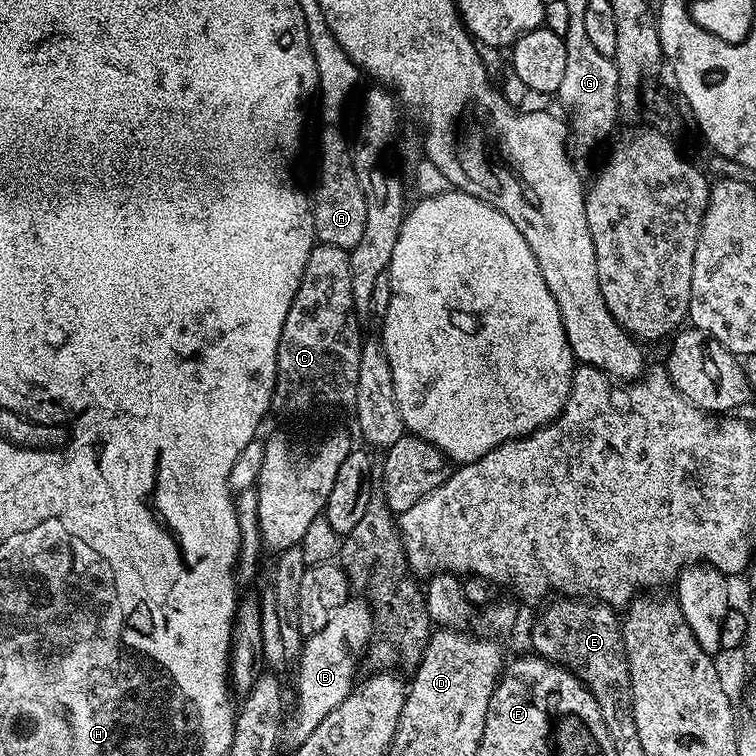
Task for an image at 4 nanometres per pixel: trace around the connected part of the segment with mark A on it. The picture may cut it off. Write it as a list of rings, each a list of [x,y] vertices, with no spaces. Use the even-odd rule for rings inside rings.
[[[328,128],[320,136],[320,166],[316,196],[311,201],[312,215],[316,218],[316,238],[319,243],[351,250],[362,242],[366,230],[366,210],[370,203],[364,187],[358,182],[352,169],[353,149],[348,140],[336,128]]]

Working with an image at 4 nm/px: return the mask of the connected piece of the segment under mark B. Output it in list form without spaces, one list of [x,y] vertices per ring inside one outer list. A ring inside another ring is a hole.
[[[356,598],[342,605],[314,635],[307,637],[300,649],[296,668],[296,721],[292,724],[293,741],[306,739],[310,733],[351,694],[356,676],[356,651],[372,636],[374,614]]]

